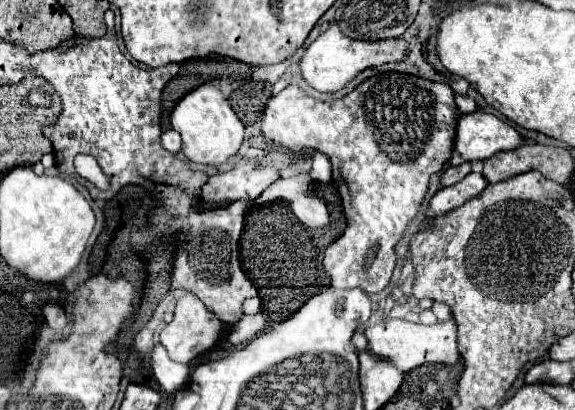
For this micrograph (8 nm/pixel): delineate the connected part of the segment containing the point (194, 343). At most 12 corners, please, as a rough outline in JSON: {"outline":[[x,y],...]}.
{"outline":[[194,293],[160,333],[170,359],[188,363],[214,347],[224,321]]}

